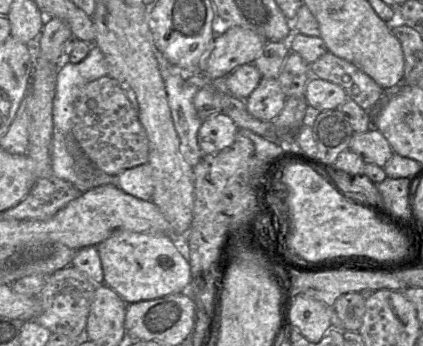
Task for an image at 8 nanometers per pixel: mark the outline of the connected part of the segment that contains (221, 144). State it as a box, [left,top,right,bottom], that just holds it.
[198,112,238,155]

